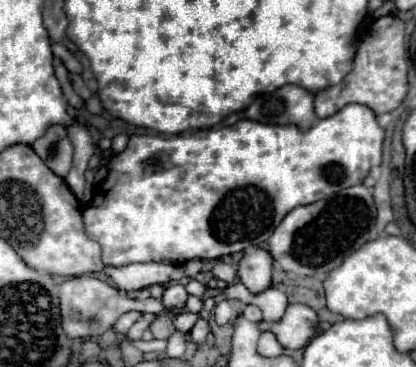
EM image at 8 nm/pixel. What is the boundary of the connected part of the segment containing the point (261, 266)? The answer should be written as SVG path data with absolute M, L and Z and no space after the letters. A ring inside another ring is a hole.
M253 247L243 253L237 277L253 295L257 295L267 287L271 287L271 269L273 269L273 257L269 255L269 251Z

